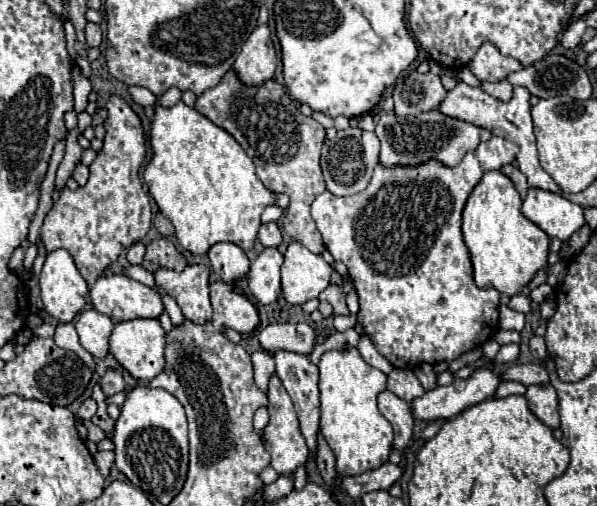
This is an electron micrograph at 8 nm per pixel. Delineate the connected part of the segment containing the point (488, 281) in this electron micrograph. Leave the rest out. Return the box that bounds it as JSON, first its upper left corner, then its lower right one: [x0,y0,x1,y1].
[463,170,549,296]

